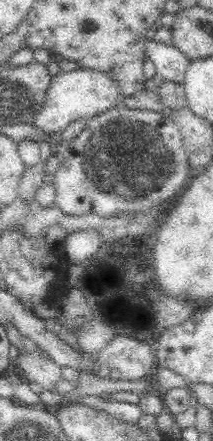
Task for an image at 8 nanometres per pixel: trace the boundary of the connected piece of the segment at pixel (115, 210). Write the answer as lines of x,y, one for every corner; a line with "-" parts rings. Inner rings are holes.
120,104
86,119
84,128
62,146
59,166
53,176
56,204
67,215
96,213
103,217
116,216
128,211
146,210
158,200
171,201
186,187
194,174
189,165
179,126
155,110
130,108

